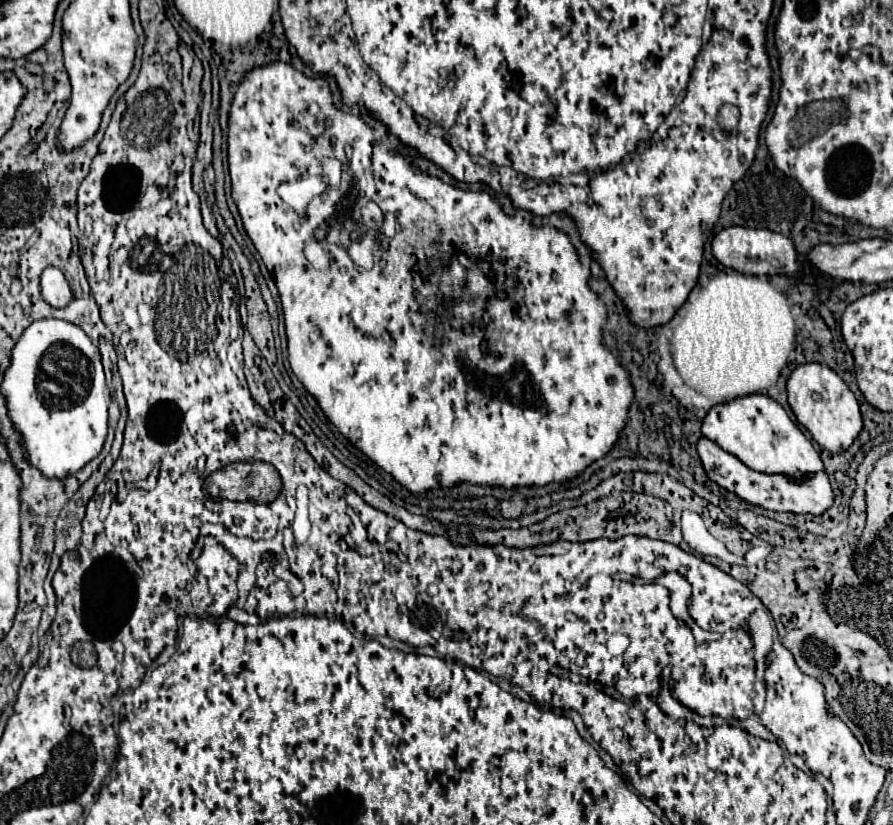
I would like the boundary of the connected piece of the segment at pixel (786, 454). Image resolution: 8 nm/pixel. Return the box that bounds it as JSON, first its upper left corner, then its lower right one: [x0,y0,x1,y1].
[701,395,823,479]

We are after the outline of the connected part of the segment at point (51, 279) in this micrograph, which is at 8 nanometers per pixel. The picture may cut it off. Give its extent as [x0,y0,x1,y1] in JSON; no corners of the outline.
[41,267,71,307]

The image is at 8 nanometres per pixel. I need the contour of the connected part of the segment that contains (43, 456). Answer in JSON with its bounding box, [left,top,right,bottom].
[1,319,111,479]

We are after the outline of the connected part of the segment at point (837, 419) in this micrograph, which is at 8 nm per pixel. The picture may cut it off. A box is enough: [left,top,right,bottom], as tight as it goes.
[787,363,863,451]

